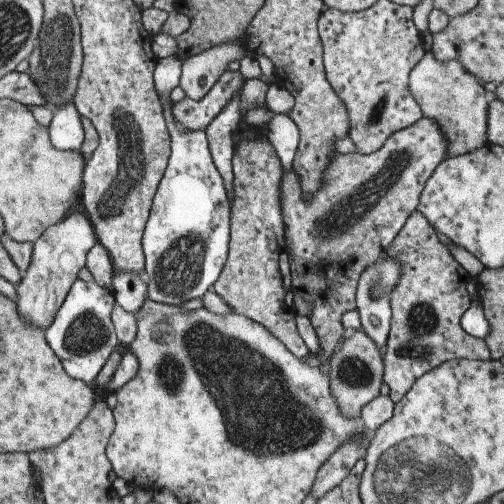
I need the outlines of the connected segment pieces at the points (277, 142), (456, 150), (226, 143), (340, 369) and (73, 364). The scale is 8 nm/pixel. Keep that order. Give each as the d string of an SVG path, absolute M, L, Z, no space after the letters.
M285 114L274 115L263 130L276 151L284 170L292 169L293 158L299 145L299 128Z
M431 50L426 51L422 60L410 73L409 89L419 104L422 116L432 119L447 140L444 159L478 150L488 142L487 108L490 95L460 61L451 60L443 63L435 59Z
M241 90L236 93L236 96L223 108L223 111L220 112L218 116L205 128L205 133L209 142L209 149L211 150L211 157L220 173L220 176L223 178L223 183L227 192L227 197L232 204L233 202L233 156L235 155L235 144L233 143L233 132L237 127L237 124L240 122L241 108L239 96L241 95Z
M362 329L350 331L345 335L340 351L336 350L331 356L328 377L332 396L344 418L360 421L362 407L380 395L384 365L383 356L375 346Z
M76 279L60 305L53 323L44 331L48 346L60 359L70 378L81 380L93 389L97 376L108 360L109 354L119 346L119 340L111 319L115 298L111 289L94 281Z

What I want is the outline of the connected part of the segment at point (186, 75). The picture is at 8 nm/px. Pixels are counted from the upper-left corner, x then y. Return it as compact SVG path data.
M242 42L221 44L197 55L188 57L181 64L179 85L185 96L192 100L200 100L212 88L219 76L228 69L233 60L248 54Z

